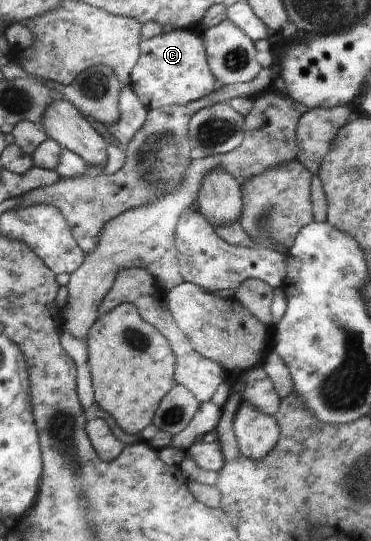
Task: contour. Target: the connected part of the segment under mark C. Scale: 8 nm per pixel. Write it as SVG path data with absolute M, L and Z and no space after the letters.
M173 28L148 39L142 38L139 49L139 61L132 68L128 85L149 110L167 105L190 104L218 87L217 79L206 63L202 39L190 31Z

